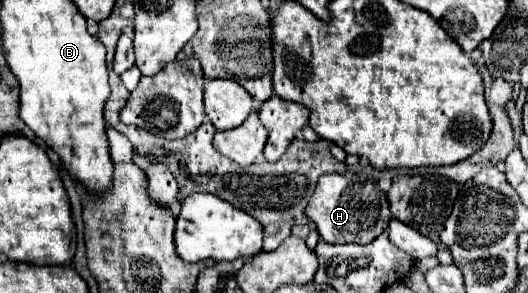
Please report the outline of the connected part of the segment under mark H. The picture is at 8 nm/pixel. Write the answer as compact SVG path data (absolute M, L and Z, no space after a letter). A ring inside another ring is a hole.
M325 173L325 177L319 179L313 197L309 199L305 213L311 219L311 223L315 223L321 239L327 243L365 245L373 241L377 235L381 235L391 221L387 195L369 175Z

